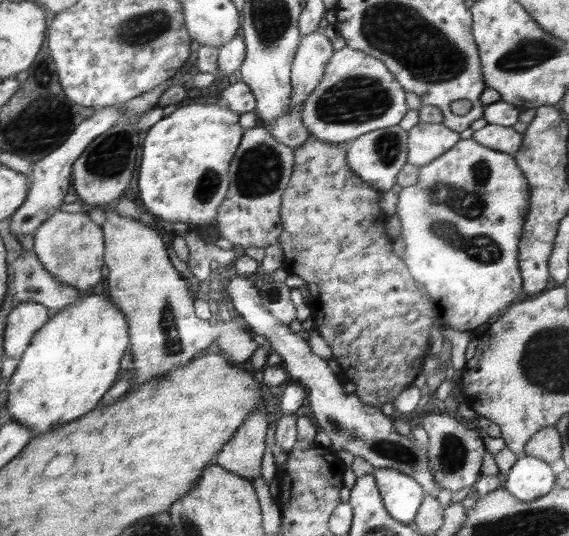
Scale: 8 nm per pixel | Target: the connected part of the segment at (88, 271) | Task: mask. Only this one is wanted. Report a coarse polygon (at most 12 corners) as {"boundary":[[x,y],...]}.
{"boundary":[[87,208],[34,234],[45,270],[80,291],[101,280],[103,232]]}

